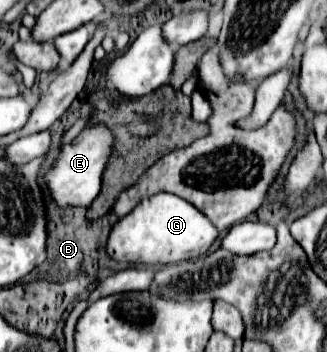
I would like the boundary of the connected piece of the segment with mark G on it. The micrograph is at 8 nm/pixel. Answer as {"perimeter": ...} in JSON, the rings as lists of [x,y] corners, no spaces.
{"perimeter":[[[158,193],[142,199],[128,215],[120,217],[112,225],[106,253],[118,263],[126,261],[144,265],[168,265],[204,255],[216,237],[218,231],[214,231],[214,225],[210,225],[210,221],[206,221],[206,217],[202,217],[194,205],[190,205],[186,199],[180,199],[178,195]]]}

